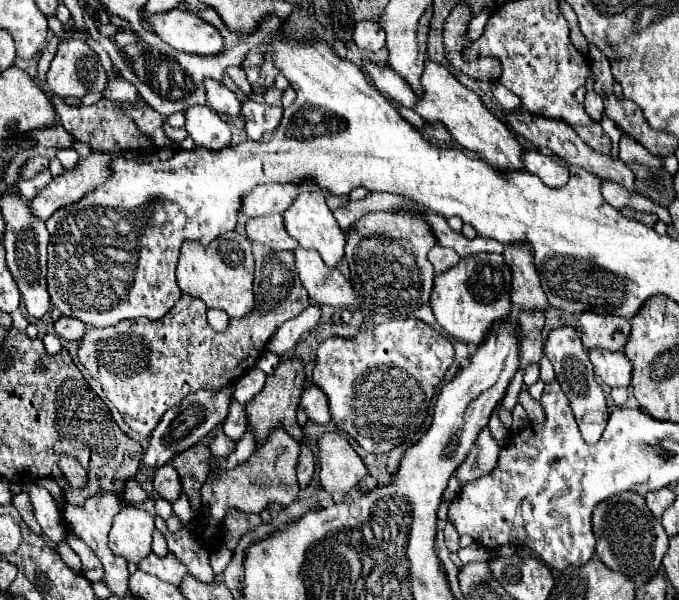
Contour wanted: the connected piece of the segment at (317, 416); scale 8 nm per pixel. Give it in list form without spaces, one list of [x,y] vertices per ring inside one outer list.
[[[309,386],[303,396],[301,396],[301,402],[299,402],[307,416],[317,422],[317,424],[329,424],[331,422],[331,412],[329,412],[329,400],[325,396],[325,392],[319,388],[319,386]]]

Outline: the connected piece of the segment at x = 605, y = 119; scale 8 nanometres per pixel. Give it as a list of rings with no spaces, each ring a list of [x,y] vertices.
[[[603,113],[599,122],[603,130],[605,130],[605,133],[611,138],[611,158],[616,159],[618,157],[619,140],[623,132],[605,113]]]

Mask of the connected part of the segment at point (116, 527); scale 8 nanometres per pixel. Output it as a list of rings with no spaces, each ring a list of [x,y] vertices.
[[[123,506],[109,532],[109,548],[127,562],[139,564],[151,552],[153,514],[135,506]]]

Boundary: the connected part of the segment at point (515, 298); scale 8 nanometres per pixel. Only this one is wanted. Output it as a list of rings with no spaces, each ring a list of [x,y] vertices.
[[[509,244],[503,250],[503,258],[511,268],[511,302],[519,310],[547,310],[547,298],[539,284],[539,274],[533,262],[531,246],[527,244]]]

